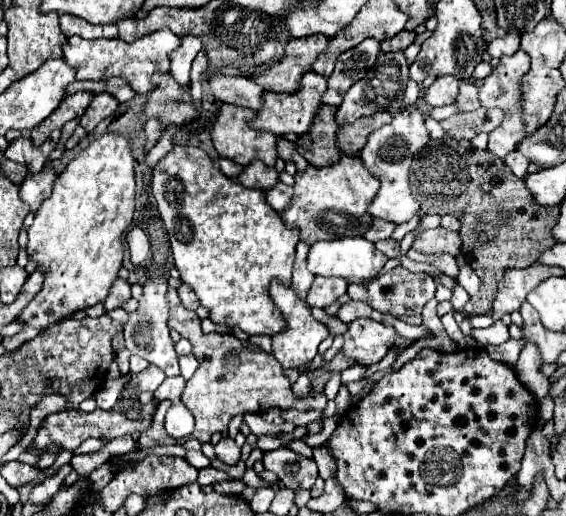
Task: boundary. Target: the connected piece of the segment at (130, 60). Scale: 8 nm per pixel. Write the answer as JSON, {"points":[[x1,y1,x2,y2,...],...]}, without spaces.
{"points":[[169,29,145,35,133,43,125,43,121,39,93,39,87,41,83,37,69,37,65,45,65,61,77,71,77,79,109,79,123,77,135,93,153,91,151,75,169,71,169,53,177,49,181,39,173,35]]}

